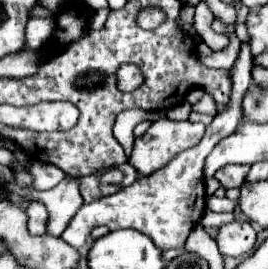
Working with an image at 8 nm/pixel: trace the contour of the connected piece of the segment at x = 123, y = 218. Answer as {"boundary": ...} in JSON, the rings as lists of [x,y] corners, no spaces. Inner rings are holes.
{"boundary":[[[242,42],[240,46],[240,54],[236,58],[236,64],[230,68],[230,82],[232,82],[232,92],[230,92],[230,102],[226,104],[226,108],[222,112],[218,112],[212,120],[210,126],[206,126],[206,134],[204,138],[190,150],[180,152],[178,156],[174,156],[164,168],[156,170],[150,176],[142,176],[138,178],[132,186],[118,190],[116,194],[98,198],[90,204],[84,204],[74,218],[68,222],[66,230],[62,232],[62,240],[74,248],[82,248],[86,246],[86,242],[90,240],[90,232],[96,226],[108,226],[110,230],[118,230],[118,228],[132,228],[138,230],[142,234],[146,234],[156,248],[160,250],[170,250],[170,248],[184,248],[184,242],[190,234],[190,230],[196,226],[196,222],[200,220],[200,216],[204,214],[204,160],[206,156],[214,150],[214,146],[230,136],[236,126],[242,120],[242,98],[252,82],[252,54],[250,54],[250,44]]]}

